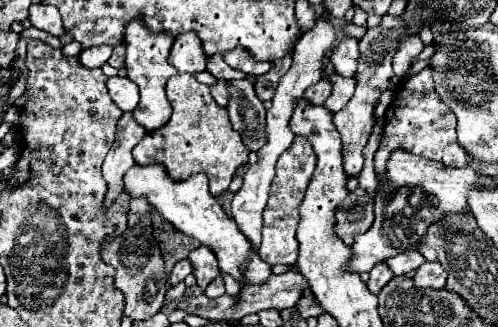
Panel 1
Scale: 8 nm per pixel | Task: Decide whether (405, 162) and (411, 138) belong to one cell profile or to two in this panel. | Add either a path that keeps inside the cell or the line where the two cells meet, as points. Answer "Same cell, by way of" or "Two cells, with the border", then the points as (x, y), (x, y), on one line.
Two cells, with the border (383, 179), (387, 160), (395, 148), (402, 148), (410, 153), (414, 153), (414, 155), (421, 155), (434, 161)

